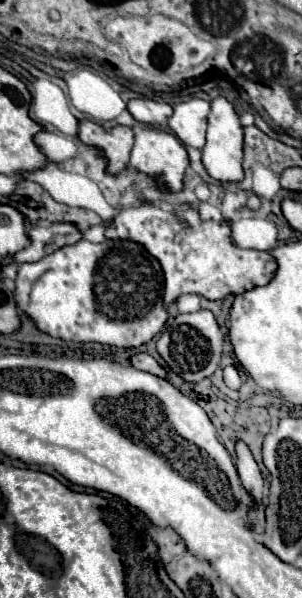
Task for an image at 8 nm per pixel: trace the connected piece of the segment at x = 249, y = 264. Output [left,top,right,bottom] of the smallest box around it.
[107,204,277,306]

